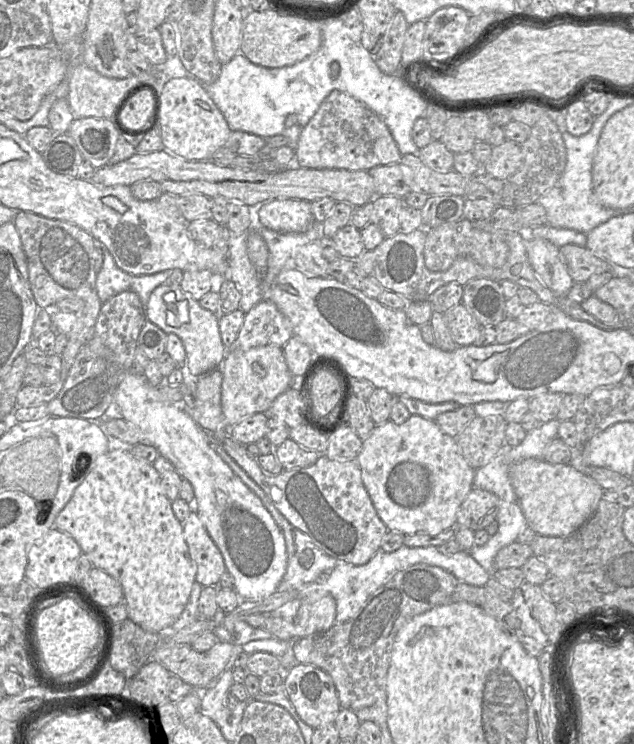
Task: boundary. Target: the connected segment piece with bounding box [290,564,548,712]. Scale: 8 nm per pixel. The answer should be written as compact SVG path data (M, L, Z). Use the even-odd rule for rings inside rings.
M425 564L397 572L370 594L349 620L322 633L294 640L290 647L297 663L313 665L327 672L335 684L341 707L355 712L383 698L387 702L386 682L391 654L401 629L418 615L456 602L468 602L484 610L533 657L538 658L548 647L519 632L519 619L510 601L503 601L485 586L469 585L440 567Z

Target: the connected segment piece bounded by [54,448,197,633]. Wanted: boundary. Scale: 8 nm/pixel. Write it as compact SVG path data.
M111 448L88 471L71 499L58 514L54 528L74 538L94 568L115 578L123 589L128 618L146 631L161 633L183 613L196 582L197 566L192 560L171 501L161 487L161 475L152 464L133 456L129 450Z

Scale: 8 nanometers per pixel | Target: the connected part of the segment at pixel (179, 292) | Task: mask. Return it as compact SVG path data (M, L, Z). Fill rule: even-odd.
M163 284L154 289L145 306L145 312L147 321L182 340L186 351L186 372L200 376L221 366L228 349L223 344L219 331L219 315L201 307L199 301L183 291L179 285Z

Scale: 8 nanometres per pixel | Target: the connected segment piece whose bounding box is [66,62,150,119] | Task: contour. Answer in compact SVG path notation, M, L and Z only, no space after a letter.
M80 62L72 66L69 72L69 91L66 99L74 119L90 116L111 119L116 117L119 107L125 98L137 86L146 82L150 81L141 81L134 75L124 79L110 78Z

